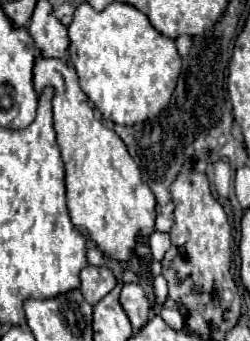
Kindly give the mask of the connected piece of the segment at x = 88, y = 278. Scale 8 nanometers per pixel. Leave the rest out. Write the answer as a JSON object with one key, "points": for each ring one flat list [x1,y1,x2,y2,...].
{"points":[[93,265,85,267,79,273,79,279,81,279,79,289,81,289,85,301,91,305,97,305,117,283,117,279,109,267,93,267]]}

